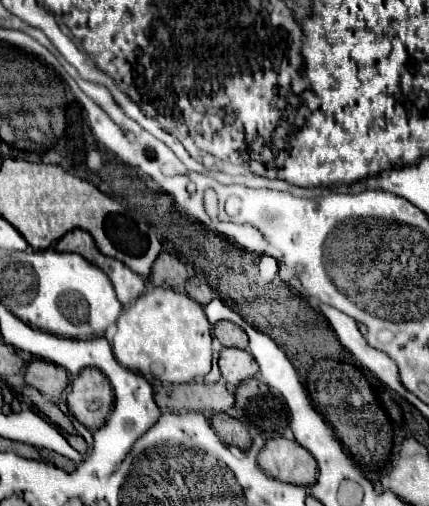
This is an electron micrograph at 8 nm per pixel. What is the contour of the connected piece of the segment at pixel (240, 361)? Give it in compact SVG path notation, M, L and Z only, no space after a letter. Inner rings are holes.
M223 348L219 356L219 368L223 378L233 386L239 386L249 378L255 378L253 374L259 372L259 364L255 362L255 358L247 350L239 348Z

